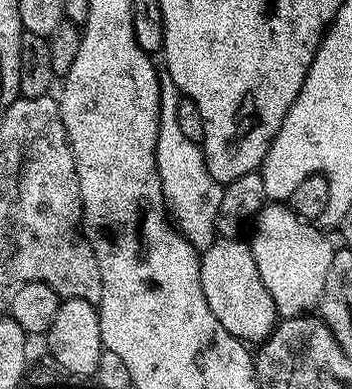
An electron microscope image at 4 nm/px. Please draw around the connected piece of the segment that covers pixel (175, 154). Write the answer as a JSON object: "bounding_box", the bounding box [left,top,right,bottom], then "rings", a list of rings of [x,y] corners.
{"bounding_box":[156,71,224,252],"rings":[[[164,71],[159,74],[160,79],[160,126],[156,136],[156,166],[158,167],[158,179],[162,183],[162,195],[167,212],[174,222],[181,235],[191,243],[199,252],[204,252],[216,240],[216,223],[219,210],[219,204],[222,203],[222,191],[224,185],[216,181],[209,173],[205,165],[205,159],[198,155],[197,142],[186,139],[186,134],[178,127],[178,103],[181,94],[178,92],[176,85],[170,79],[168,72]]]}

